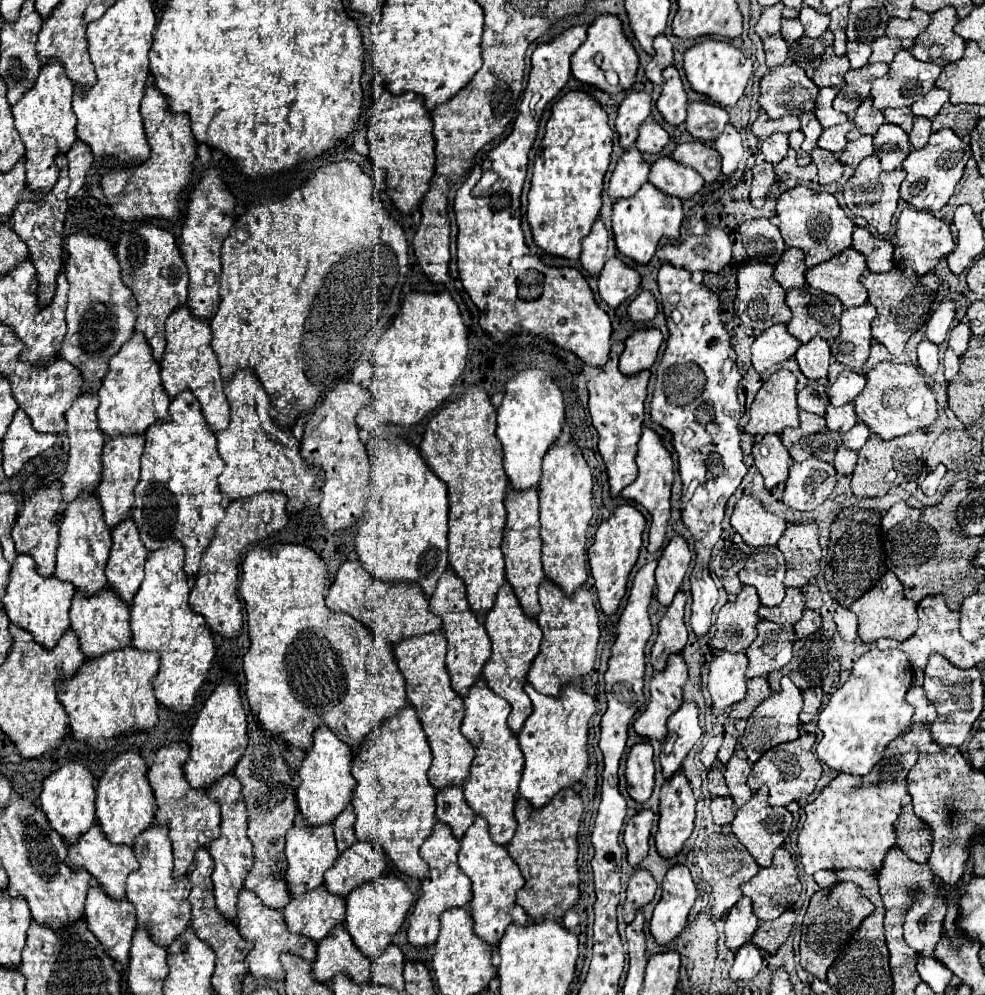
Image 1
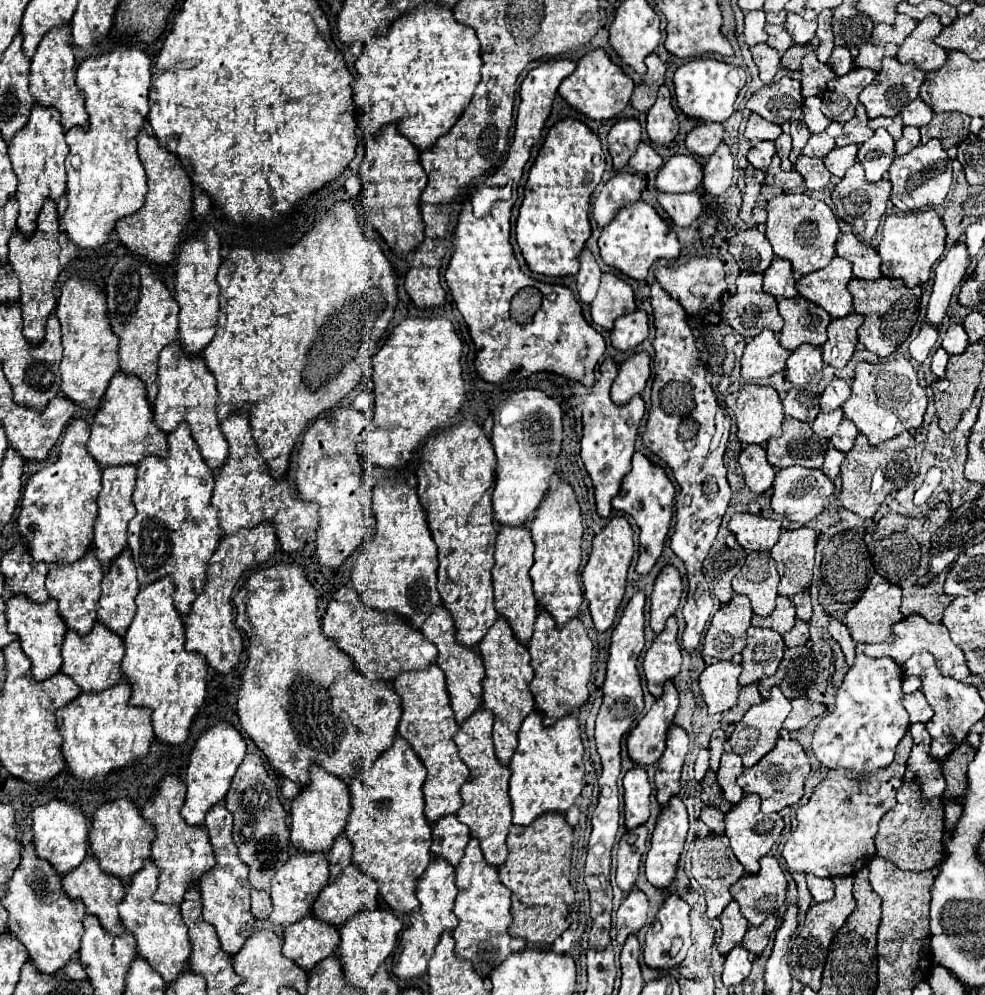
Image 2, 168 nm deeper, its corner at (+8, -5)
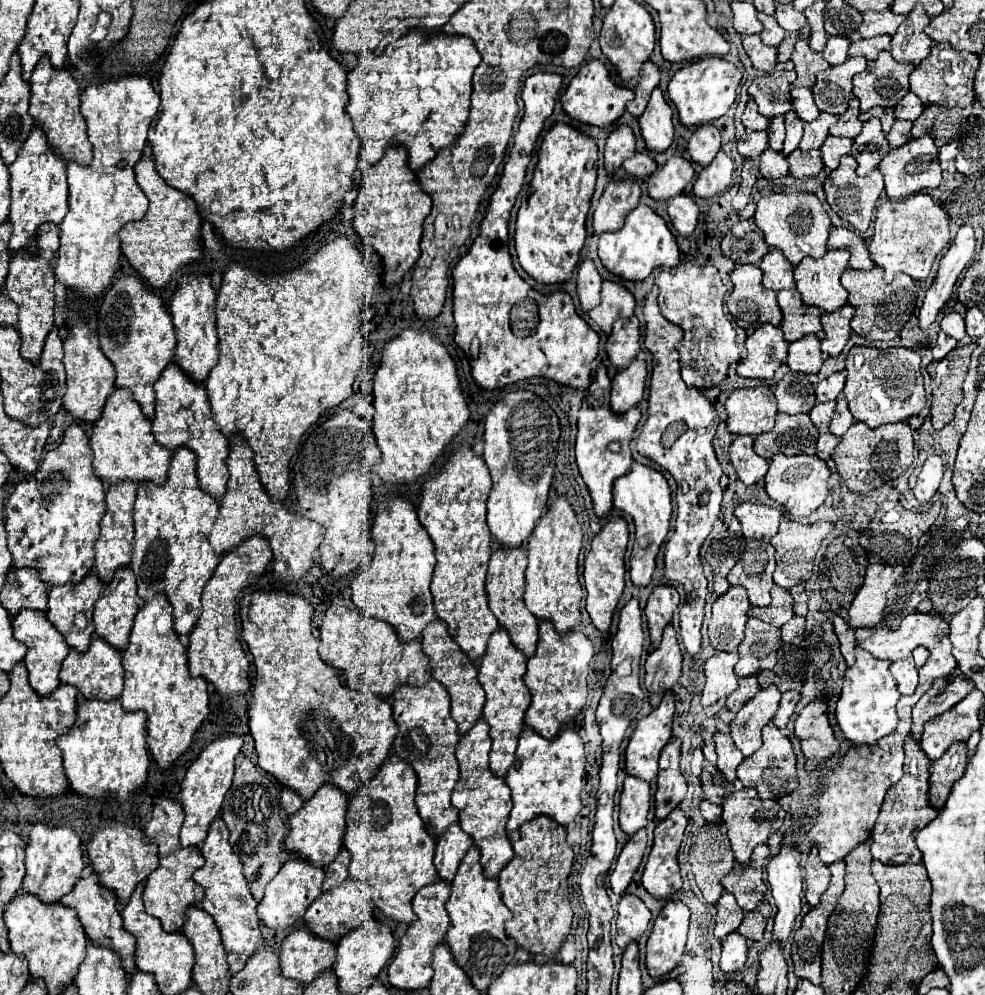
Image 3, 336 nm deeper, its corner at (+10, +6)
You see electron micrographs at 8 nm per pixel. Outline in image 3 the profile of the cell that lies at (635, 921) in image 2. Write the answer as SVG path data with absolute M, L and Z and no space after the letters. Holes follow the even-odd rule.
M623 894L617 908L617 944L621 950L633 940L639 940L649 928L651 912L633 894Z

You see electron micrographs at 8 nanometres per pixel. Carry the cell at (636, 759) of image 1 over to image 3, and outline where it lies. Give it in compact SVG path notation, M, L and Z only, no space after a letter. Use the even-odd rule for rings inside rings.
M627 776L621 792L621 812L619 812L619 824L625 834L635 834L645 828L647 824L647 812L649 812L649 784L641 778Z

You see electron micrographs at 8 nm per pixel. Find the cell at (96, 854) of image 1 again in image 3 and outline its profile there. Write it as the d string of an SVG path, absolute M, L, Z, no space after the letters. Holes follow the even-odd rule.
M89 874L89 878L85 878L85 880L79 880L77 886L67 896L61 898L61 904L67 908L73 908L77 912L81 928L85 930L87 938L93 944L117 950L117 954L121 956L121 966L127 972L127 976L131 976L137 970L137 966L135 966L135 938L121 926L121 914L117 910L117 904L119 904L117 896L115 896L115 892L97 884L95 874Z

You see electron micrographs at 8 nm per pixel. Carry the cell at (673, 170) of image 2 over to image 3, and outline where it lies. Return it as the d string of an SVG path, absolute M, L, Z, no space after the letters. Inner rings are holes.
M673 156L661 170L649 176L647 192L653 200L669 200L685 190L693 180L693 166L683 156Z

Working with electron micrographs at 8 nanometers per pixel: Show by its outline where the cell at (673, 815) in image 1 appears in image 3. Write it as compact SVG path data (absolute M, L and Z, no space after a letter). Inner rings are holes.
M675 808L655 828L653 850L645 864L641 882L645 890L657 900L667 900L671 894L681 890L683 878L679 874L677 850L683 840L685 826L687 826L687 818L683 810Z

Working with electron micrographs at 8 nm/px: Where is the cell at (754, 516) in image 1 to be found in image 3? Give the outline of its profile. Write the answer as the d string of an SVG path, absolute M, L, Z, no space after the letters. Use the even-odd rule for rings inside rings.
M743 502L735 508L735 516L739 518L739 522L743 526L743 536L745 538L769 540L777 534L783 512L781 512L781 508Z

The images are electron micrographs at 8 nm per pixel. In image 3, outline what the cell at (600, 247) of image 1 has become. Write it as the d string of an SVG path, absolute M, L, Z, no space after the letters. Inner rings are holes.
M585 260L579 266L579 276L577 276L577 296L581 302L581 310L589 312L595 306L599 306L599 290L601 290L601 276L591 260Z

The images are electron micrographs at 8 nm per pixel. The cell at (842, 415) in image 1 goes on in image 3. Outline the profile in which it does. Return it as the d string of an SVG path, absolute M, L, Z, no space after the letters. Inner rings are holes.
M819 402L811 408L809 416L811 416L811 422L819 428L819 432L829 432L829 422L831 422L831 414L835 410L835 402Z

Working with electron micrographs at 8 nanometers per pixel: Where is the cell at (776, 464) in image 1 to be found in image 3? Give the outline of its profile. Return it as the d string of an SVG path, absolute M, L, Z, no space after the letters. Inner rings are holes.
M737 436L729 446L731 464L737 470L737 476L747 484L759 482L765 474L769 464L753 452L753 438L751 436Z

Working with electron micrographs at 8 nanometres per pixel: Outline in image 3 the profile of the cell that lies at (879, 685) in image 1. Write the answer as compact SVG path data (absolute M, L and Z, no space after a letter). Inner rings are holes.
M857 646L857 662L845 672L841 698L837 702L835 712L845 738L853 744L875 744L879 738L891 734L897 726L895 704L901 698L901 694L897 690L895 678L889 672L889 666L889 660L879 660L861 646Z

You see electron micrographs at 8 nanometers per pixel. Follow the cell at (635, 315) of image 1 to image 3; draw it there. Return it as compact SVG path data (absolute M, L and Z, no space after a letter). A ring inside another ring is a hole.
M637 316L619 318L613 324L613 332L605 344L605 350L607 350L607 356L615 368L623 370L637 358L637 354L641 352L639 338L641 336L639 336Z

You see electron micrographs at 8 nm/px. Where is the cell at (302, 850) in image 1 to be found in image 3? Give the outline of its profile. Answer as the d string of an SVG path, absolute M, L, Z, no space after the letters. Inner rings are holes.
M287 860L279 874L269 882L269 886L265 888L265 898L257 904L257 916L259 920L273 930L287 930L297 926L303 920L303 914L307 910L307 906L311 906L311 902L315 898L319 898L321 894L321 884L325 880L325 872L321 868L313 868L309 862L305 860Z

